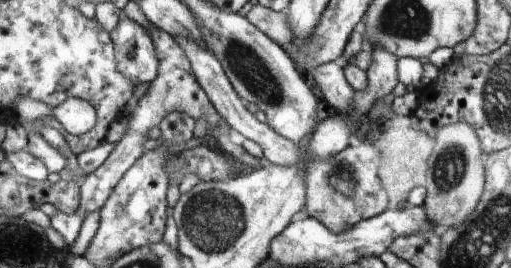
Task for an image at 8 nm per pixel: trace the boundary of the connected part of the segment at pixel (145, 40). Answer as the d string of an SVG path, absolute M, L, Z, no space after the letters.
M124 16L111 36L121 72L139 83L152 83L160 72L160 58L150 32Z

